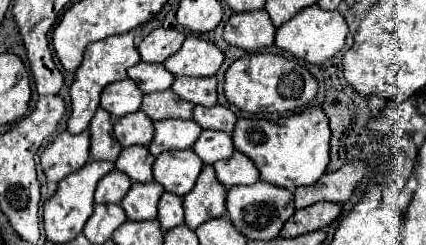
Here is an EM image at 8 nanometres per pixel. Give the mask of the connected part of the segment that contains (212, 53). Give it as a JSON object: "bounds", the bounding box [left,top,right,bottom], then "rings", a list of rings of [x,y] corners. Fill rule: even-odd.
{"bounds":[163,36,225,76],"rings":[[[187,36],[183,46],[163,64],[175,76],[215,76],[223,60],[225,56],[215,44],[197,36]]]}

